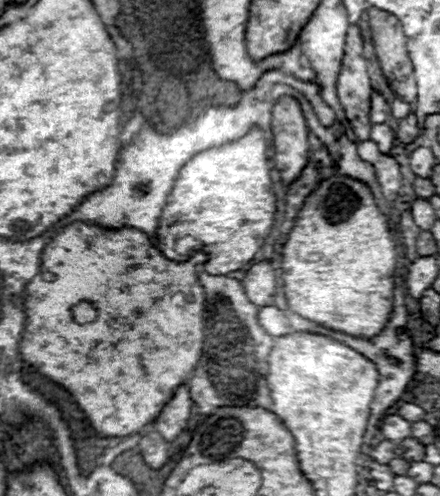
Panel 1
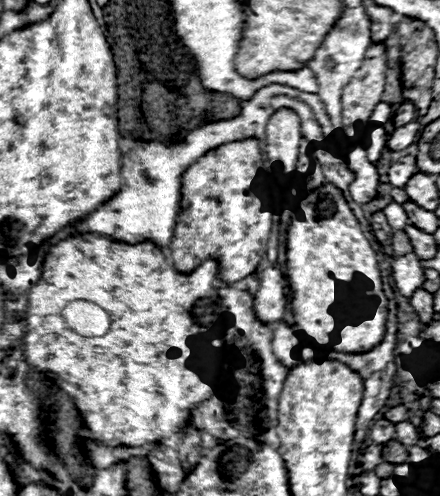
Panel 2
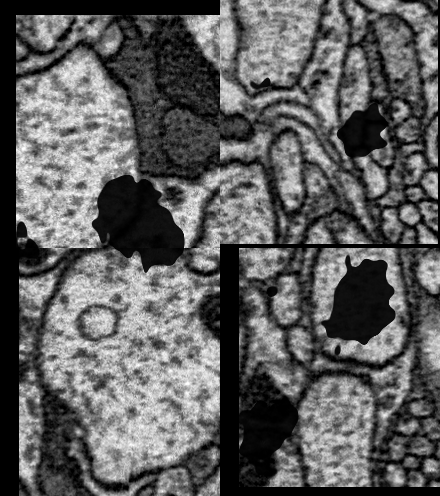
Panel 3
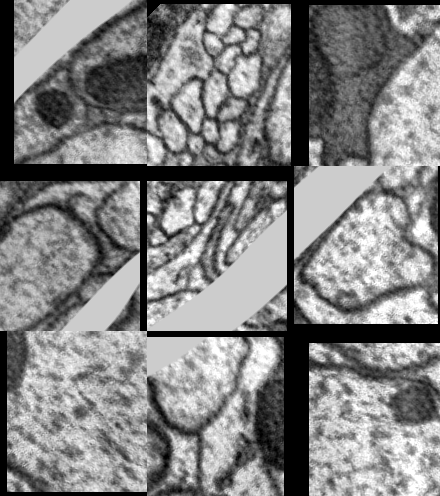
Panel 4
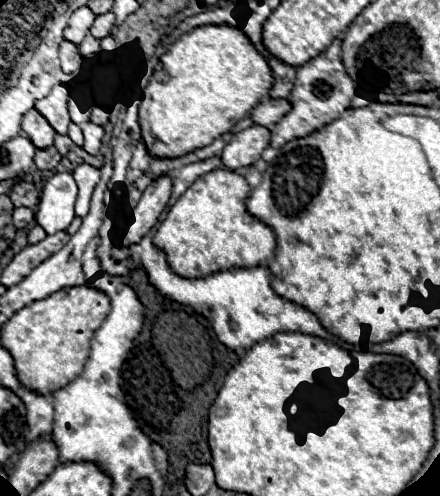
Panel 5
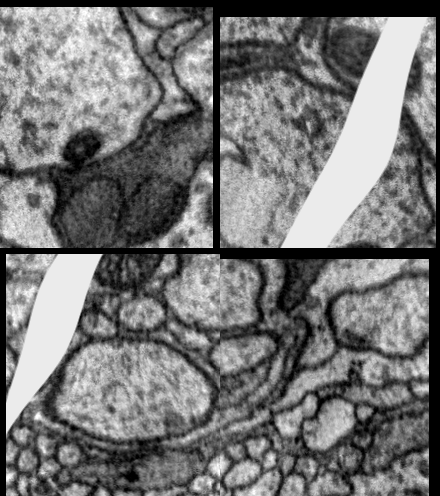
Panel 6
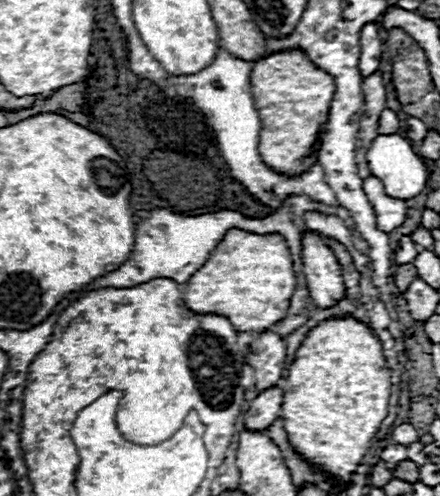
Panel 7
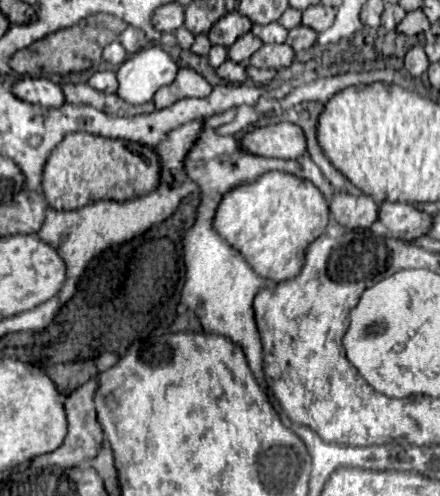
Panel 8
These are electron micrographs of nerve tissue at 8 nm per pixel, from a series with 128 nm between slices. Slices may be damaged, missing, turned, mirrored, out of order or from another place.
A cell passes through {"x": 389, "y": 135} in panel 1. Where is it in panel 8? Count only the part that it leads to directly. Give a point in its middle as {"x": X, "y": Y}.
{"x": 141, "y": 76}

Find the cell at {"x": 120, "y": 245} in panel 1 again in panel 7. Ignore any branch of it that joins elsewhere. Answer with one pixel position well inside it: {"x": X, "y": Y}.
{"x": 146, "y": 338}

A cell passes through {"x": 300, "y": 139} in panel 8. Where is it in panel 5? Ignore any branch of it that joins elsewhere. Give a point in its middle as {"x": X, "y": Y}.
{"x": 153, "y": 199}

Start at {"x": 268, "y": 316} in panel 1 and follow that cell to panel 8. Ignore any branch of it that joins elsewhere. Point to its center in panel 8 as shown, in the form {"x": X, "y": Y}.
{"x": 407, "y": 222}

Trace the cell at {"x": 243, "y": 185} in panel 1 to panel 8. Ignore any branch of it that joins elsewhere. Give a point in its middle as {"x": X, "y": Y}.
{"x": 279, "y": 218}

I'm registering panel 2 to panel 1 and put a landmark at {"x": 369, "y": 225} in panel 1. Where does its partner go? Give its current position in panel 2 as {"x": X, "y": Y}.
{"x": 348, "y": 216}

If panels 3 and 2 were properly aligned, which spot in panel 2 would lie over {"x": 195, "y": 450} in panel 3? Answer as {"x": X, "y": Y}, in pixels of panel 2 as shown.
{"x": 182, "y": 451}

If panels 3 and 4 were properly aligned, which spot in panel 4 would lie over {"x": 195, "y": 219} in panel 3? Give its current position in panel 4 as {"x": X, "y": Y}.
{"x": 381, "y": 319}

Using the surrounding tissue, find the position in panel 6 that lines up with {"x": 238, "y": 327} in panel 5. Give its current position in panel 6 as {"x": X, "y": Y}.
{"x": 41, "y": 192}

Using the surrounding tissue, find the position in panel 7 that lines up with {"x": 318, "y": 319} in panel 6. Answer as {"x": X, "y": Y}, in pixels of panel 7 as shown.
{"x": 281, "y": 163}

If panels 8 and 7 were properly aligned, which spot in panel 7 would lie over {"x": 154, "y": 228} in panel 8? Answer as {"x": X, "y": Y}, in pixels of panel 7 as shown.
{"x": 236, "y": 193}

